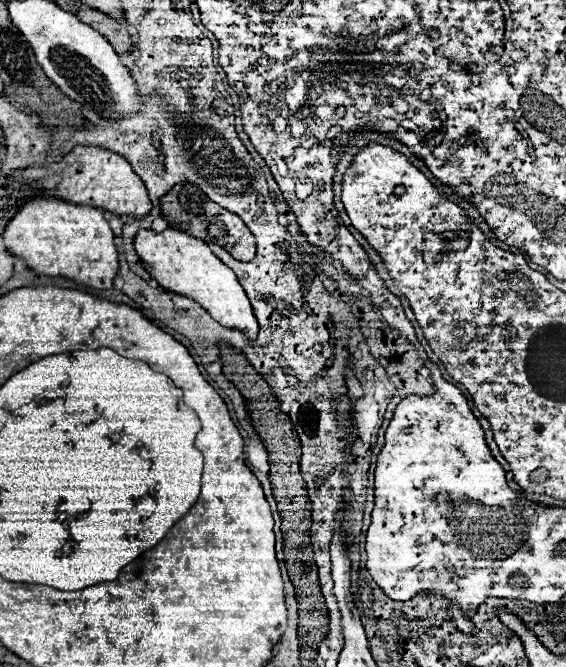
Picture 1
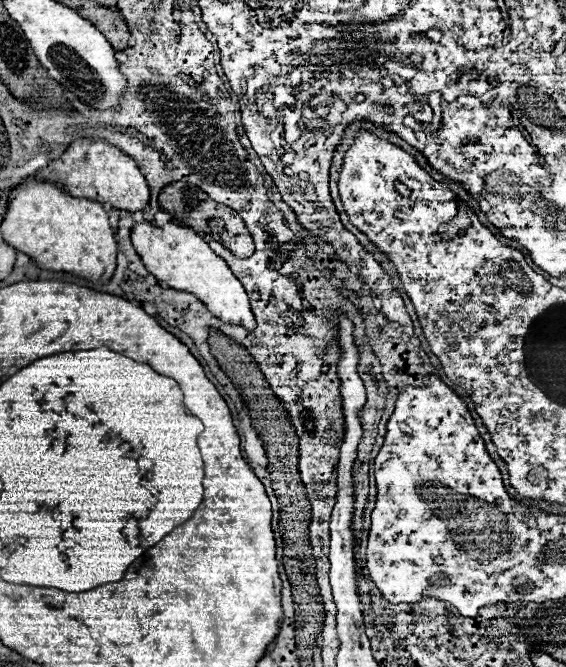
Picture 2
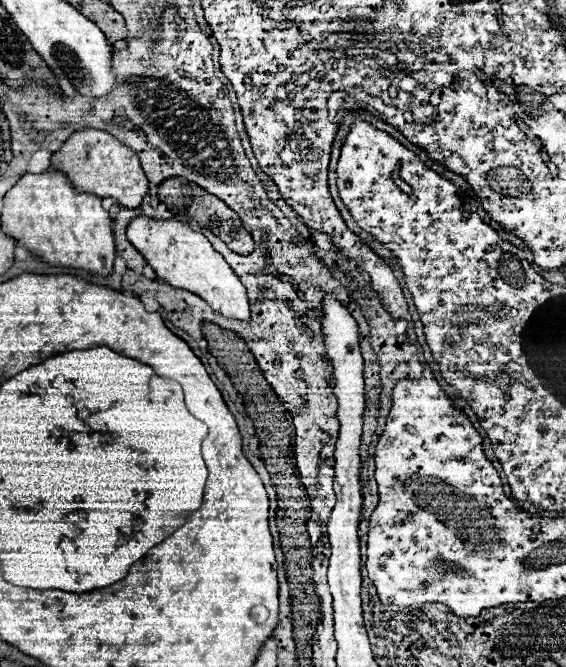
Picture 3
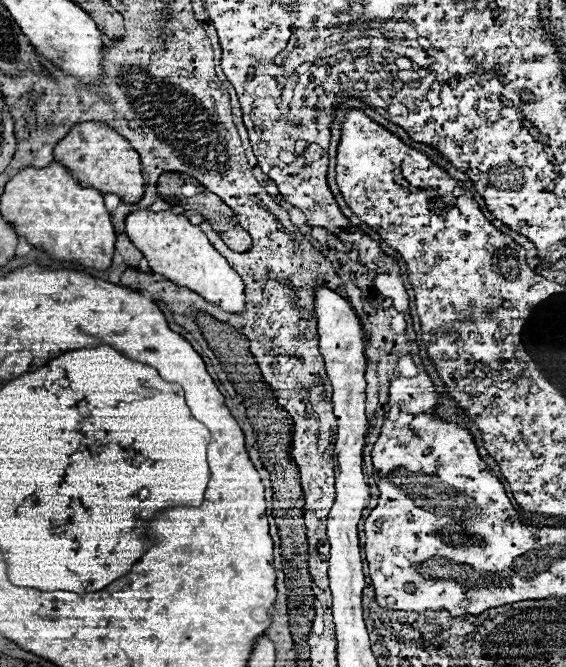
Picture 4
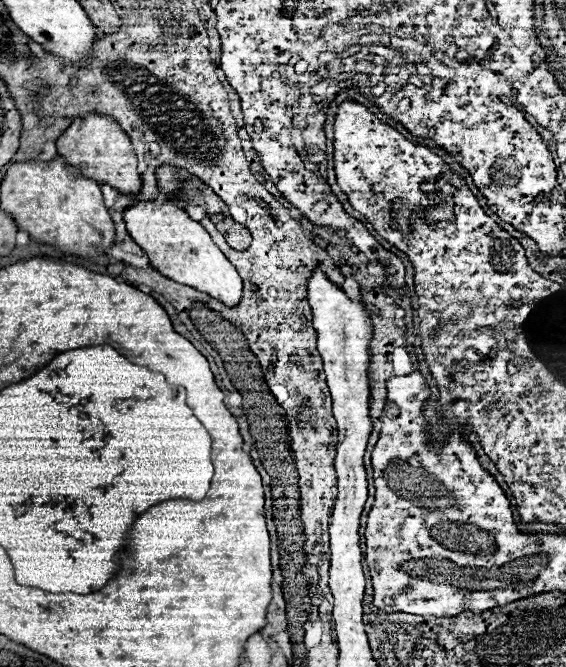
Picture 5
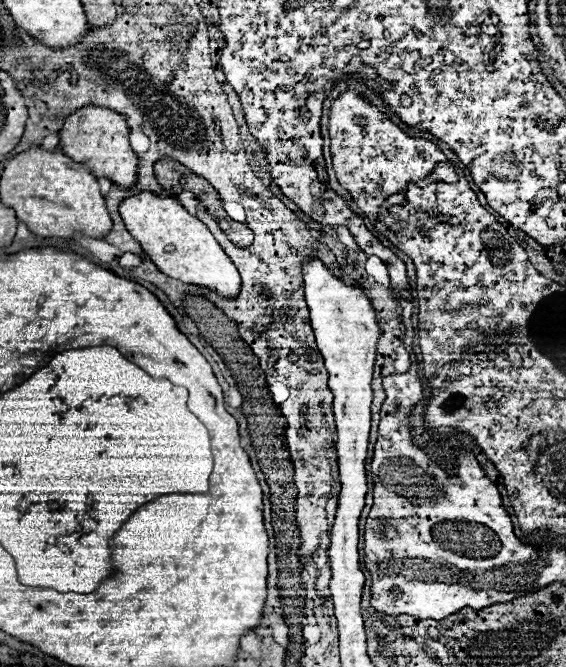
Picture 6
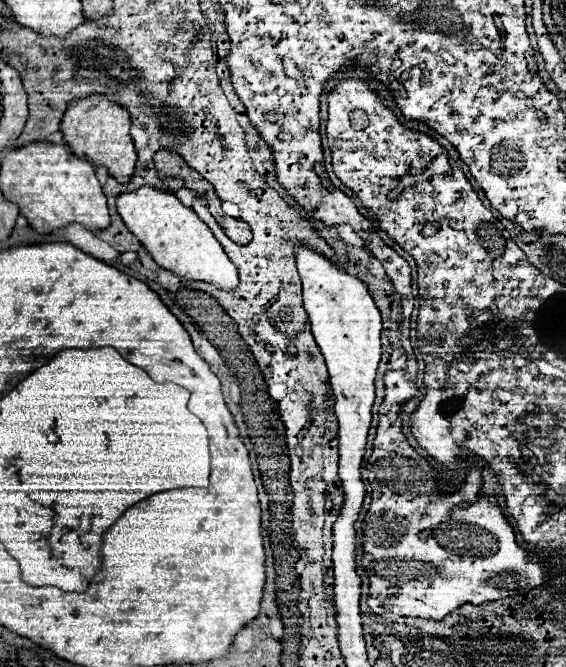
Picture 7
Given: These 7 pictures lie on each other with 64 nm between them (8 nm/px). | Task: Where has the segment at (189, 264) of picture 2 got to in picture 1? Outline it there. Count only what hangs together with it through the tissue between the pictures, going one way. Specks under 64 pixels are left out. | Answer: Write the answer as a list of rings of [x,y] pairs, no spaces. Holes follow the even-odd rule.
[[[166,228],[164,232],[138,230],[138,234],[134,236],[134,248],[144,268],[152,278],[158,280],[162,288],[194,298],[222,326],[242,330],[250,340],[258,336],[258,322],[244,288],[240,286],[236,274],[218,256],[212,254],[204,240],[196,240],[188,232],[176,228]]]

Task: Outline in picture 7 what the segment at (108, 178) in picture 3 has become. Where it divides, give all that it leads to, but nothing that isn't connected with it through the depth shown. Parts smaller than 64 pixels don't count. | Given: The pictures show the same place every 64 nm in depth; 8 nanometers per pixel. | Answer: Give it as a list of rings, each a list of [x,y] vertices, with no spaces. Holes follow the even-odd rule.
[[[90,94],[68,104],[60,130],[64,134],[66,144],[72,152],[76,152],[76,156],[90,160],[92,164],[104,164],[110,176],[118,178],[118,182],[126,184],[128,178],[134,174],[136,148],[130,138],[130,114],[124,106],[116,104],[104,94]]]

